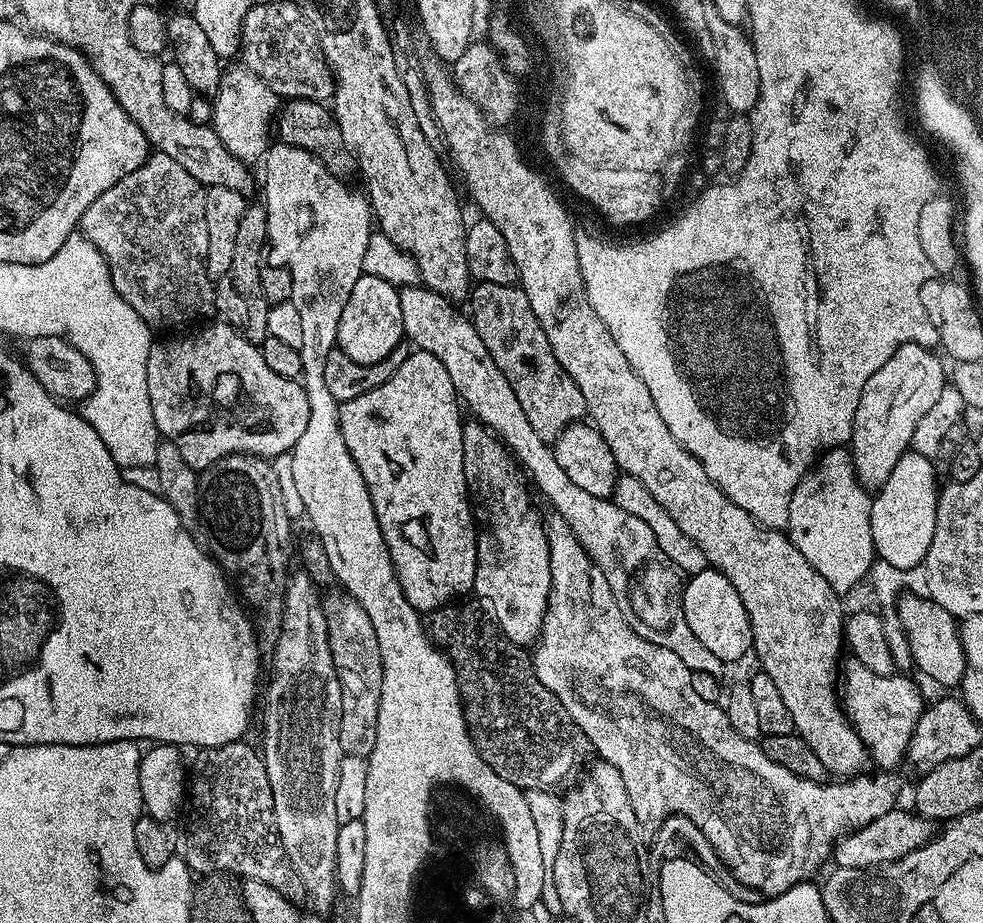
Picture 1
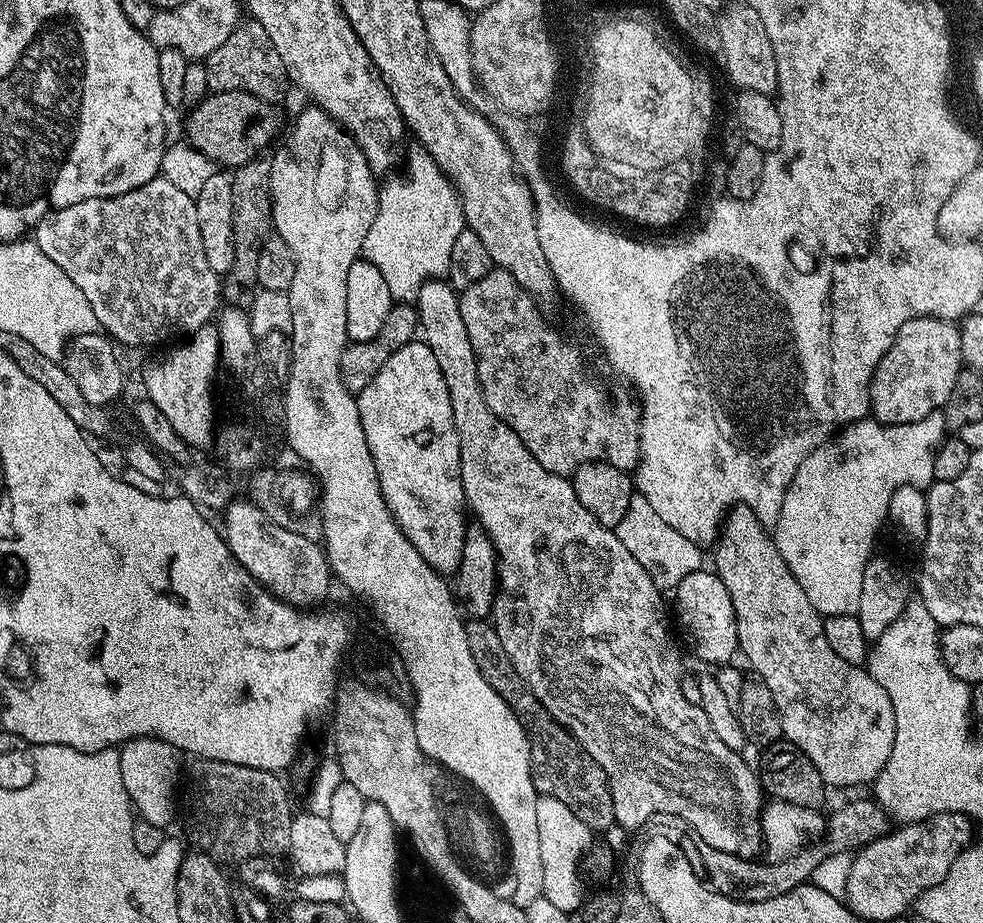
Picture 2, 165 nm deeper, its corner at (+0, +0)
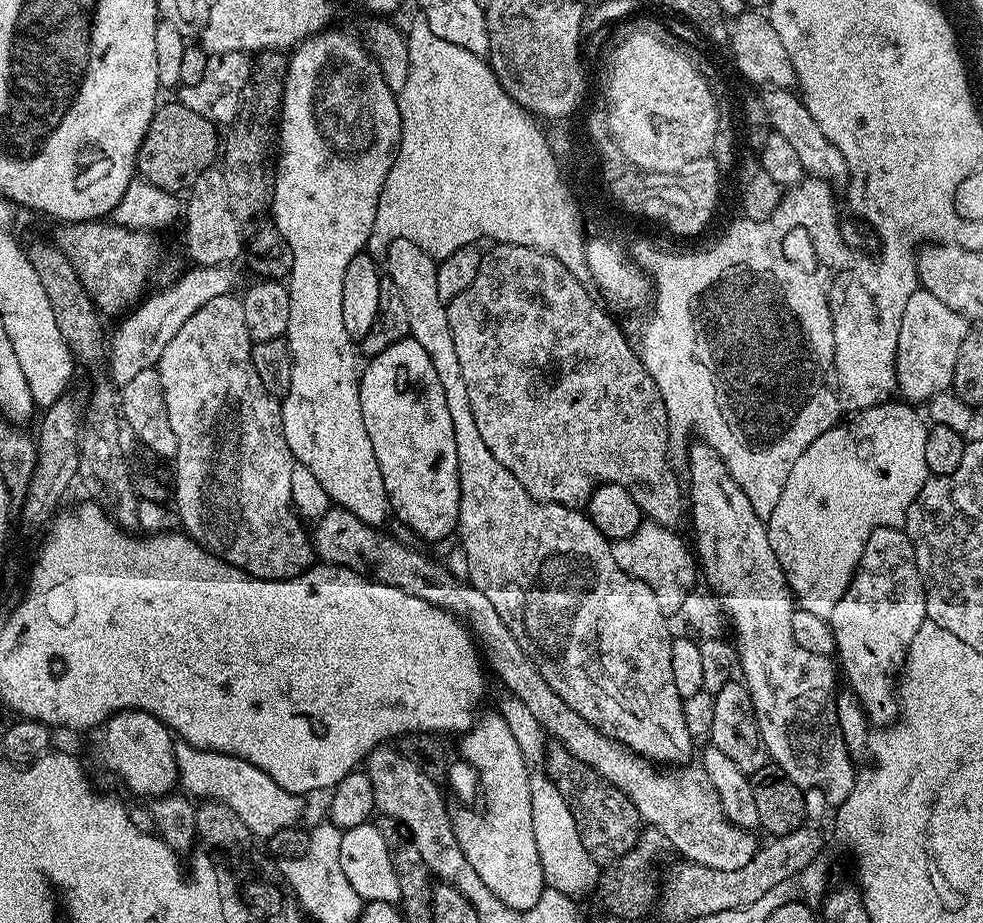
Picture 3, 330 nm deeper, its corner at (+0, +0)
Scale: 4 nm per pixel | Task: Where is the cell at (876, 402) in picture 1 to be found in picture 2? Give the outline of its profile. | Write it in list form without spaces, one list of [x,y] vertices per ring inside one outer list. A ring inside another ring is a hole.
[[[919,316],[906,322],[898,330],[890,350],[886,350],[872,375],[872,384],[868,388],[871,415],[881,424],[909,424],[926,418],[926,414],[941,411],[961,369],[960,330],[955,323],[933,316]]]

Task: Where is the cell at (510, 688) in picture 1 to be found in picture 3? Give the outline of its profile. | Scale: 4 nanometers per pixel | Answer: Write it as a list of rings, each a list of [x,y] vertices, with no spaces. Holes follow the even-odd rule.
[[[559,742],[553,743],[545,751],[542,768],[554,786],[558,786],[562,798],[566,798],[566,806],[570,806],[570,814],[574,814],[574,822],[580,831],[582,846],[586,846],[590,858],[594,858],[597,864],[607,866],[636,847],[642,835],[638,810],[607,780],[601,780],[595,770],[574,758],[574,754],[566,751]]]

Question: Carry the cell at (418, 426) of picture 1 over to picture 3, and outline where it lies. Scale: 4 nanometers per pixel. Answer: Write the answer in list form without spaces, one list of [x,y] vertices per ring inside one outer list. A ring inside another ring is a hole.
[[[414,339],[399,340],[394,342],[394,346],[390,346],[386,350],[382,350],[382,354],[371,357],[367,361],[368,365],[363,365],[362,375],[360,376],[360,405],[362,406],[362,422],[366,422],[366,434],[370,434],[370,446],[374,446],[374,458],[378,458],[378,470],[382,470],[382,482],[384,489],[388,495],[388,506],[393,517],[397,516],[410,531],[416,536],[421,536],[424,540],[444,540],[448,535],[457,531],[460,522],[460,479],[458,478],[458,450],[454,446],[454,422],[450,422],[450,410],[446,410],[446,390],[442,390],[442,382],[438,382],[438,373],[434,371],[434,362],[430,362],[430,354],[426,354],[426,350],[422,350],[422,346],[418,346],[418,342]]]

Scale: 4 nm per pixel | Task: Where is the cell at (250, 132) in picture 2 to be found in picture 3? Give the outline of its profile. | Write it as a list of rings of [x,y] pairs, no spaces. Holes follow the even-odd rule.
[[[173,102],[173,104],[161,103],[152,115],[150,130],[146,130],[146,138],[140,147],[140,153],[136,155],[136,167],[139,175],[144,180],[160,187],[164,191],[175,194],[183,193],[191,188],[194,182],[198,182],[198,174],[202,174],[207,168],[213,167],[217,163],[218,153],[222,148],[222,136],[217,125],[208,120],[202,114],[194,114],[185,104]]]

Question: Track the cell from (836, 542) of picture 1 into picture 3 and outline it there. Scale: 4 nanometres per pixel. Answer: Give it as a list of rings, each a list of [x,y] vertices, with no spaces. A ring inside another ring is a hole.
[[[907,402],[875,404],[835,424],[826,434],[814,438],[806,450],[794,462],[786,486],[782,486],[782,498],[774,506],[774,514],[766,517],[770,546],[778,558],[792,589],[795,603],[810,614],[828,620],[834,614],[834,606],[846,594],[852,576],[862,558],[866,538],[879,528],[900,528],[908,519],[908,511],[918,498],[930,473],[926,466],[926,440],[929,425],[915,407]]]

